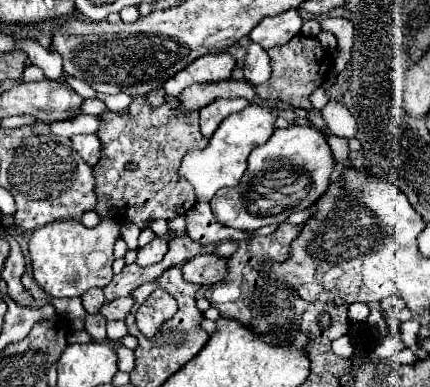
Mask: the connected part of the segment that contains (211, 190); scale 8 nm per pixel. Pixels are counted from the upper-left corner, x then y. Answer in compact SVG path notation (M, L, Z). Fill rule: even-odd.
M252 104L240 112L230 114L216 128L216 132L208 140L206 148L202 148L202 150L194 148L182 158L180 168L178 168L178 180L186 180L194 188L198 202L210 202L212 196L220 188L238 186L242 174L248 168L250 152L270 138L272 130L274 130L274 118L276 118L274 108L258 106L258 104Z

